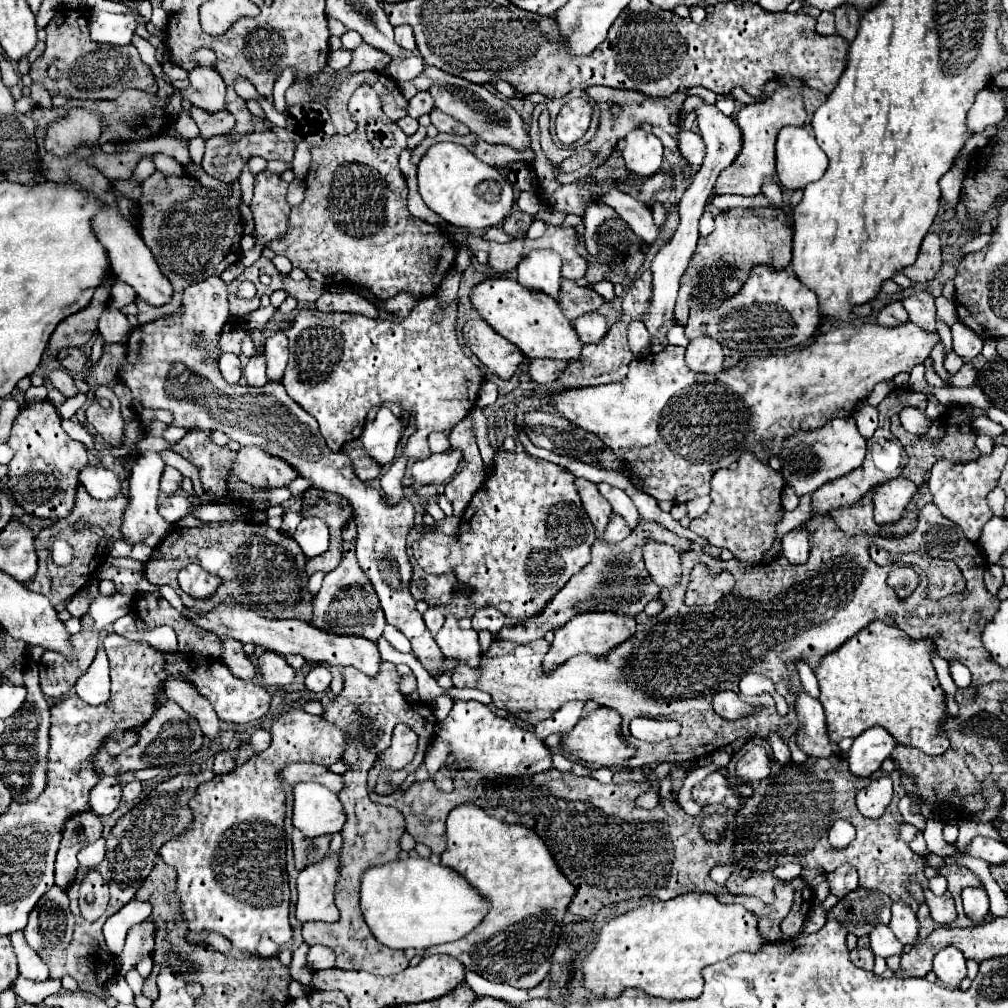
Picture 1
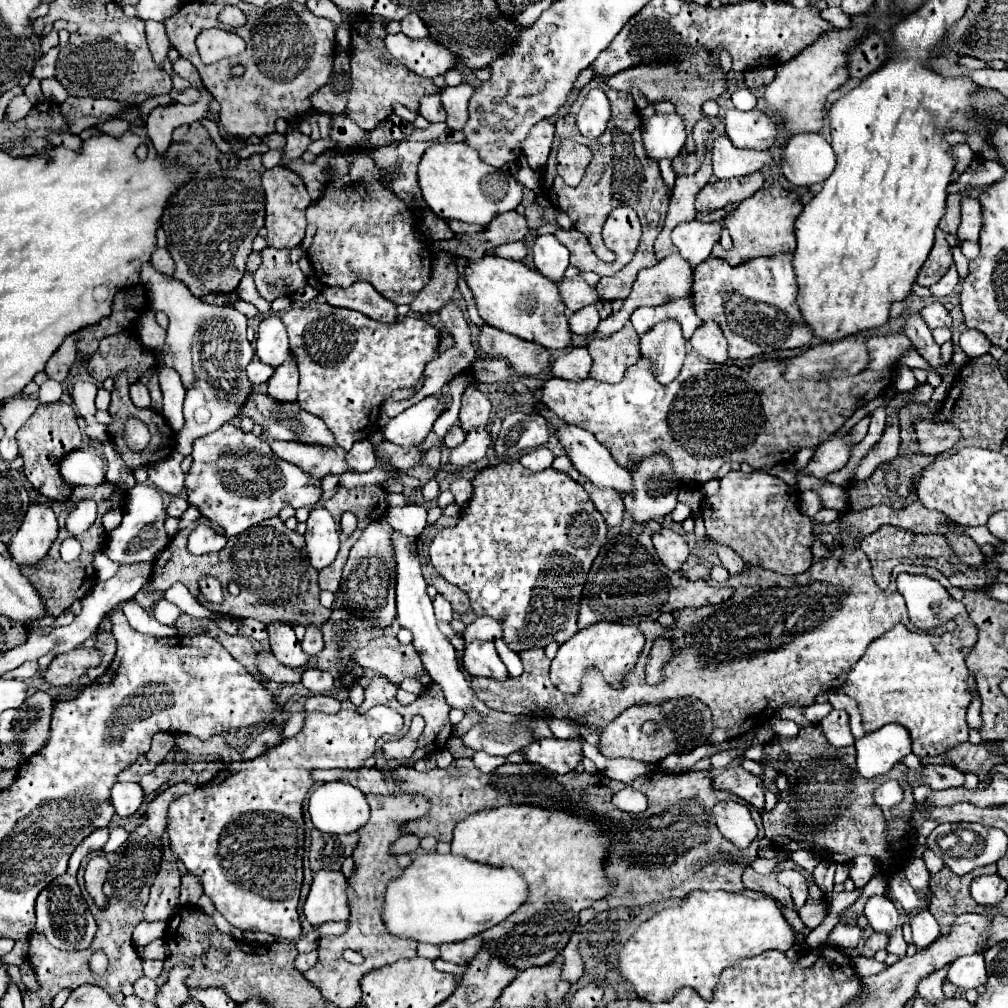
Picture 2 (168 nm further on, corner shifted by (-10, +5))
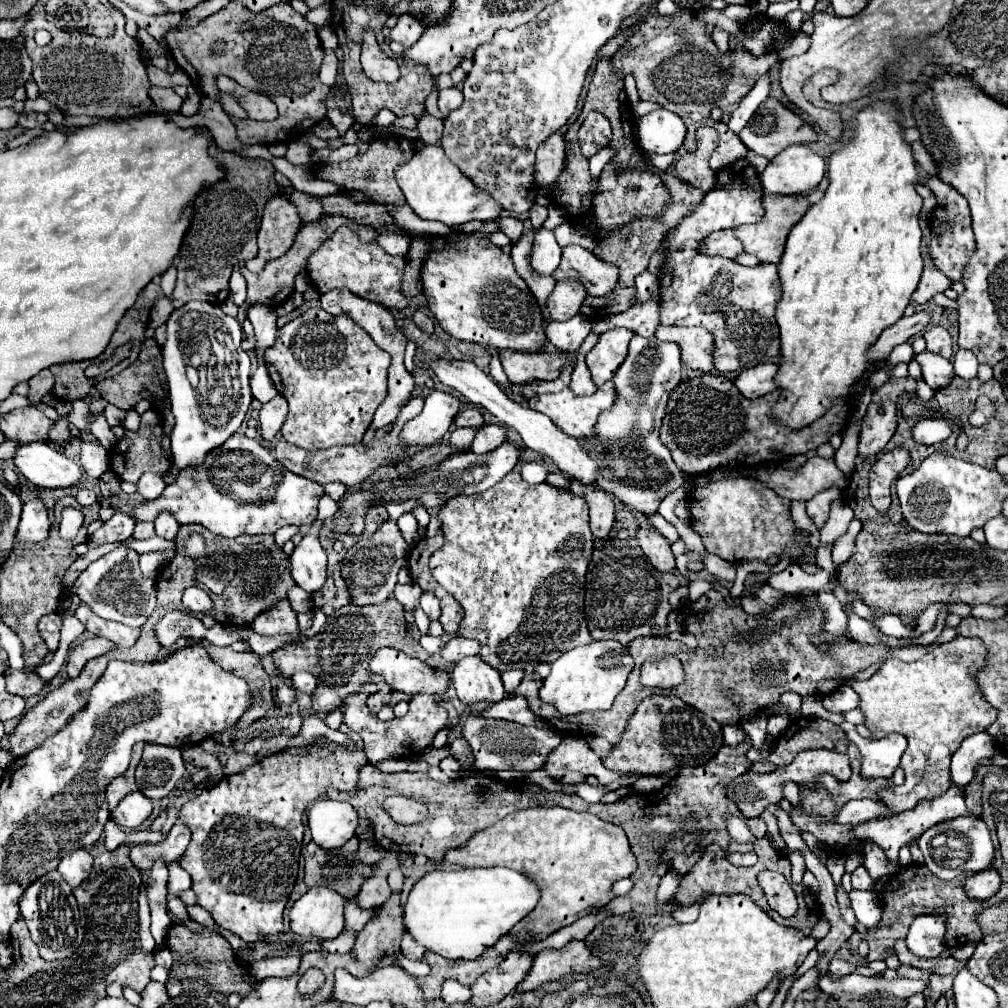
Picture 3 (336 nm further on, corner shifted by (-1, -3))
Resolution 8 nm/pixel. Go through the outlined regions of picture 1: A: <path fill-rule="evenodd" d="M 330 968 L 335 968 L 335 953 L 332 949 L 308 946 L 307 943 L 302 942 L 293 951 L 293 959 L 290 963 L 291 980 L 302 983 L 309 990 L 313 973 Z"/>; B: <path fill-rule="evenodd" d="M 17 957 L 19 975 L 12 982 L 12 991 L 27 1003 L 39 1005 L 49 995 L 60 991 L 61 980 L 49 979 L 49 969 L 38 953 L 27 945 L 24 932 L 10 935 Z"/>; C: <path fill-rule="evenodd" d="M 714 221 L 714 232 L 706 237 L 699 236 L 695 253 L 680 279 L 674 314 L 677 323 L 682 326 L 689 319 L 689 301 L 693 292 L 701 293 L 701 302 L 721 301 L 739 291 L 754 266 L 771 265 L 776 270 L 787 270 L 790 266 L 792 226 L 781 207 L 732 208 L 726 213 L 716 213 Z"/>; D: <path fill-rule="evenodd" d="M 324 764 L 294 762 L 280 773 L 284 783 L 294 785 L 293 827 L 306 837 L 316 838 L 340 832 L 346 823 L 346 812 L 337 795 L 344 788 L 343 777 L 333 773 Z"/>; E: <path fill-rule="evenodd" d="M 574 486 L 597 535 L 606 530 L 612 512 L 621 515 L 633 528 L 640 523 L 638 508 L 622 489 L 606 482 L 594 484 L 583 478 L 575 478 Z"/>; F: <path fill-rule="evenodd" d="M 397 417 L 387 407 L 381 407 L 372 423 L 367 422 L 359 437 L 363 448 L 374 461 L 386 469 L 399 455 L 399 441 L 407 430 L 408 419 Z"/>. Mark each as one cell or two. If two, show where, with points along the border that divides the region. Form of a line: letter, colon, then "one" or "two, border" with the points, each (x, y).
A: two, border (310, 946), (305, 957), (305, 964), (313, 972)
B: two, border (19, 975), (22, 974), (33, 980), (48, 978)
C: one
D: two, border (294, 786), (298, 782), (303, 781), (319, 782), (336, 794)
E: two, border (597, 484), (597, 490), (607, 500), (613, 511)
F: one

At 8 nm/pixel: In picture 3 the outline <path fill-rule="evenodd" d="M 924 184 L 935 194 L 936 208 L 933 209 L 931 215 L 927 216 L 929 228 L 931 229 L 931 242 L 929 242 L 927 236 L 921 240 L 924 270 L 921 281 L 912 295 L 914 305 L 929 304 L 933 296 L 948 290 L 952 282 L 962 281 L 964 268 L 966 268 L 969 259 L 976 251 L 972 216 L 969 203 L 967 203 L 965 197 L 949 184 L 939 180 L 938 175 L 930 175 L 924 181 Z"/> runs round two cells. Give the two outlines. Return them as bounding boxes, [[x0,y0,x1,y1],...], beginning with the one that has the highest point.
[[924,175,976,282],[912,236,952,305]]

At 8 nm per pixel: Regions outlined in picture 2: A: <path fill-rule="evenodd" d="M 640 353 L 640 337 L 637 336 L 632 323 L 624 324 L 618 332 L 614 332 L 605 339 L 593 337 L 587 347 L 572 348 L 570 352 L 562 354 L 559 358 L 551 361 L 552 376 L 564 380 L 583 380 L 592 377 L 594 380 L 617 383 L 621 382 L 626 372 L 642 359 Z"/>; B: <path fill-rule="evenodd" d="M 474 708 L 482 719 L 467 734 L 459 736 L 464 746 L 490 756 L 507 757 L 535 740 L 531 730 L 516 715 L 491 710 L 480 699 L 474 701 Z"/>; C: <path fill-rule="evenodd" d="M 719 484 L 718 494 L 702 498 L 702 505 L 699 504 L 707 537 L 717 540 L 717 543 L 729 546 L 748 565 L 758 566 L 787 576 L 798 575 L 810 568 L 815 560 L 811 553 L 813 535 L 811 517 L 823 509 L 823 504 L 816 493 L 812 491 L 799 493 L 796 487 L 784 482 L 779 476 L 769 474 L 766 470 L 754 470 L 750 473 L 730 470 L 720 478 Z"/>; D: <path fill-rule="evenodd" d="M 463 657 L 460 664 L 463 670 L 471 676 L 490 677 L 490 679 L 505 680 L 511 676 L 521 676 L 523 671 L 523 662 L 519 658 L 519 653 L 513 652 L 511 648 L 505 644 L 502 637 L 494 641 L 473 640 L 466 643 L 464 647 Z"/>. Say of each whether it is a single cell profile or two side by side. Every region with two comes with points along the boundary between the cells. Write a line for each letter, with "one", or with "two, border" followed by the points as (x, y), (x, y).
A: two, border (587, 347), (586, 349), (592, 360), (588, 372), (589, 376)
B: one
C: two, border (799, 493), (797, 507), (810, 517)
D: two, border (493, 641), (495, 650), (509, 674)

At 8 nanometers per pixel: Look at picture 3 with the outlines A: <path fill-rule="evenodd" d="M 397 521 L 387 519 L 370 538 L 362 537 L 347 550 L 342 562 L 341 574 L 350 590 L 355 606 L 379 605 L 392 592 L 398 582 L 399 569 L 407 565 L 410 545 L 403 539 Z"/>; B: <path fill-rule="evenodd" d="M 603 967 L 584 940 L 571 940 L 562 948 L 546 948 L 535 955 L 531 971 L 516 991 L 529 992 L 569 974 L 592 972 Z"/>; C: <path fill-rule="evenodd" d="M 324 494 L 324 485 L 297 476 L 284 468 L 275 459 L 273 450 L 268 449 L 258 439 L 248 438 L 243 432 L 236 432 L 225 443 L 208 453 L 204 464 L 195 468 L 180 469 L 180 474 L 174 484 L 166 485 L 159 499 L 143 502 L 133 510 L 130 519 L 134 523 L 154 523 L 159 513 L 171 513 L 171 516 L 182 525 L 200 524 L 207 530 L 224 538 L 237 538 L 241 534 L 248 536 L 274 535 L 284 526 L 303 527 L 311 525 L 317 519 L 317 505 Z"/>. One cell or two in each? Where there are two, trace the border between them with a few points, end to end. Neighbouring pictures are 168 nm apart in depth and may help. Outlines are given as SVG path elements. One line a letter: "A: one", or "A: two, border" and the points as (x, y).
A: one
B: one
C: one

